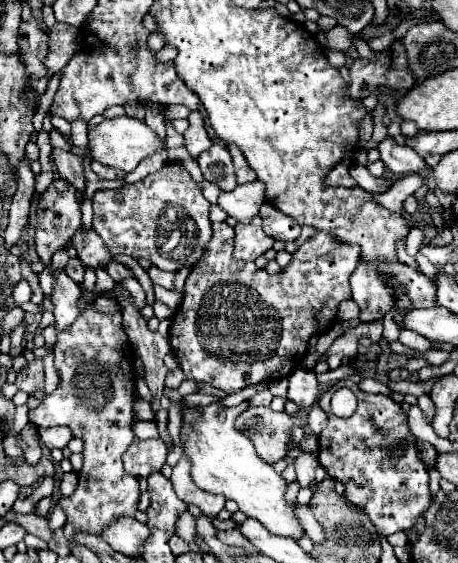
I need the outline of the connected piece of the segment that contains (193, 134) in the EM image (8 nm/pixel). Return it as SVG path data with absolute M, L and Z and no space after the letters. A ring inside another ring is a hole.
M190 112L188 116L188 130L184 132L184 140L186 140L186 150L190 152L190 156L196 160L200 156L200 152L208 150L212 146L212 140L206 132L204 126L204 116L200 112Z

